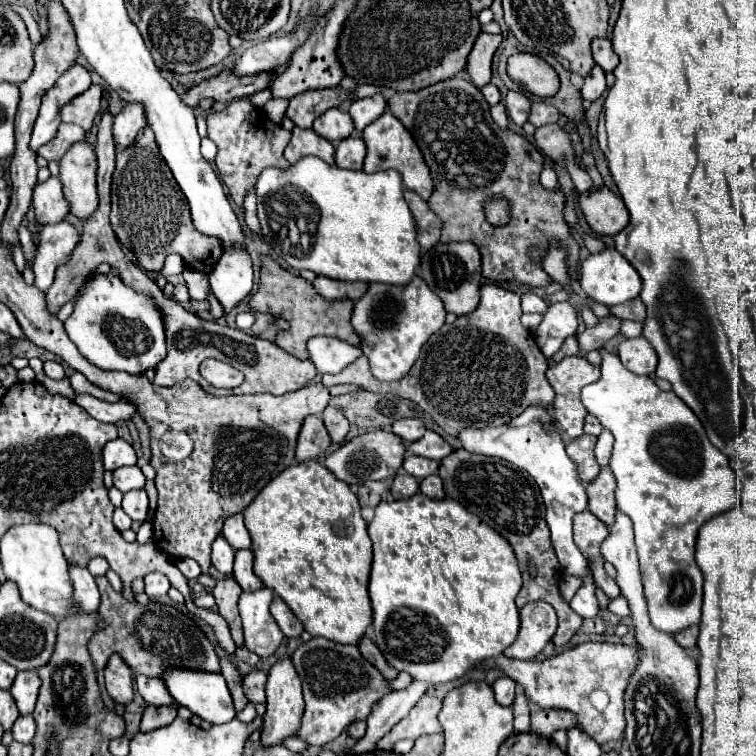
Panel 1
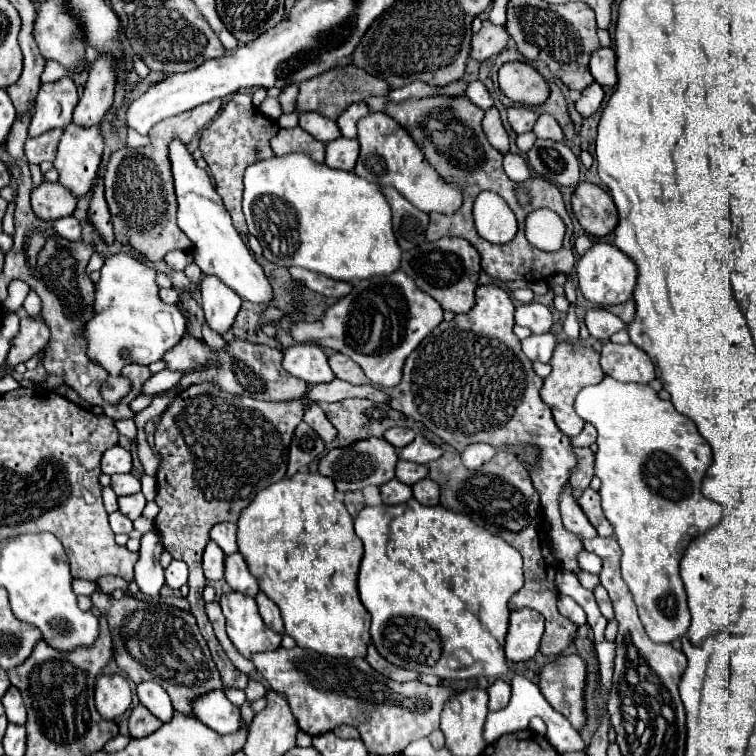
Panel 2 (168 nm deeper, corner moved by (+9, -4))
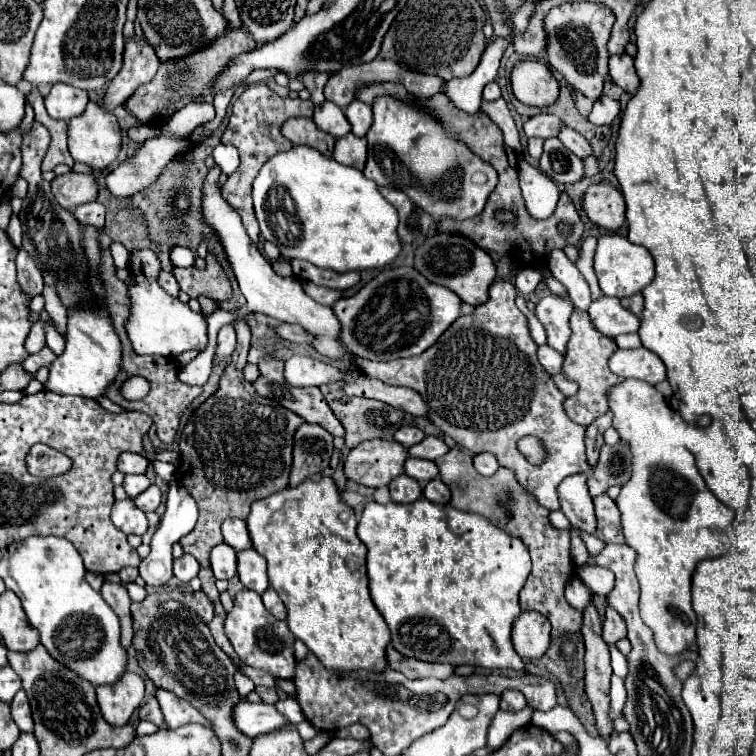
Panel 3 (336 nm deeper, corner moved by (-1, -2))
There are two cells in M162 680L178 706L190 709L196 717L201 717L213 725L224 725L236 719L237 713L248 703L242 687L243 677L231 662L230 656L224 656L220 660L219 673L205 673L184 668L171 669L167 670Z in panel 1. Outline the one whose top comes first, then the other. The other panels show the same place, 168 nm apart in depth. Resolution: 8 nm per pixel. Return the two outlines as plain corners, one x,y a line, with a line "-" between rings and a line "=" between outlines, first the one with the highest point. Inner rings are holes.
224,656
220,660
220,672
227,682
235,710
237,710
237,712
241,711
245,708
245,705
247,705
248,699
242,687
243,677
241,673
239,673
239,669
231,662
230,656
=
184,668
171,669
167,670
162,680
167,686
168,692
171,693
171,697
175,698
176,704
190,709
196,717
201,717
213,725
224,725
224,723
236,719
238,712
235,710
227,682
221,672
205,673

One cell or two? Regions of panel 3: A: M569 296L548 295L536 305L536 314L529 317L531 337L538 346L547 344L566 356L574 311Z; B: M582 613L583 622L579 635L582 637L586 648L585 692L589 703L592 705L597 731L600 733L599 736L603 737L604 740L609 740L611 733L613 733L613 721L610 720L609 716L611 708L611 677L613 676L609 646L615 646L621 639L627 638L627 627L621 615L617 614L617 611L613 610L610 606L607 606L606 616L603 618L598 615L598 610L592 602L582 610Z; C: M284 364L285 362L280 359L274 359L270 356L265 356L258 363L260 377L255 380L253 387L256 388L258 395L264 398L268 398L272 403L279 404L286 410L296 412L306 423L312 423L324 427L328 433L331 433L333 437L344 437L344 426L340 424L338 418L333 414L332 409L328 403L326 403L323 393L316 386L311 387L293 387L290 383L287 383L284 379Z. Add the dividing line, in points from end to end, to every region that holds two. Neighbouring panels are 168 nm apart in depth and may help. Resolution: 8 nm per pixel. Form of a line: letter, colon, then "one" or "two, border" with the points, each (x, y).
A: two, border (533, 316), (545, 328), (547, 343)
B: two, border (603, 618), (600, 637), (608, 646)
C: one

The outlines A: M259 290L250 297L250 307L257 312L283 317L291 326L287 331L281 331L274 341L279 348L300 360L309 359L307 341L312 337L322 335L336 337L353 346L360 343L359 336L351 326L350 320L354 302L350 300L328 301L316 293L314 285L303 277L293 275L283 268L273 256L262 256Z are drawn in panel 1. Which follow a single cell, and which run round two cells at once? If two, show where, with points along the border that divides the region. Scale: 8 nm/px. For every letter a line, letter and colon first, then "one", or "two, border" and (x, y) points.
A: one

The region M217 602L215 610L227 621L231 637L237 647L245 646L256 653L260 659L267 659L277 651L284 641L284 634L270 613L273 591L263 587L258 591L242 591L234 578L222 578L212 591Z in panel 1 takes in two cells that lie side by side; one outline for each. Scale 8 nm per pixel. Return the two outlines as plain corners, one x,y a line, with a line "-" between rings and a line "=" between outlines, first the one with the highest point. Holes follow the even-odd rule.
222,578
212,591
217,602
215,610
227,621
231,637
237,647
244,646
242,619
238,610
238,600
242,592
241,586
234,578
=
264,586
258,591
242,591
238,600
244,646
260,659
273,655
285,639
270,613
273,596
273,591

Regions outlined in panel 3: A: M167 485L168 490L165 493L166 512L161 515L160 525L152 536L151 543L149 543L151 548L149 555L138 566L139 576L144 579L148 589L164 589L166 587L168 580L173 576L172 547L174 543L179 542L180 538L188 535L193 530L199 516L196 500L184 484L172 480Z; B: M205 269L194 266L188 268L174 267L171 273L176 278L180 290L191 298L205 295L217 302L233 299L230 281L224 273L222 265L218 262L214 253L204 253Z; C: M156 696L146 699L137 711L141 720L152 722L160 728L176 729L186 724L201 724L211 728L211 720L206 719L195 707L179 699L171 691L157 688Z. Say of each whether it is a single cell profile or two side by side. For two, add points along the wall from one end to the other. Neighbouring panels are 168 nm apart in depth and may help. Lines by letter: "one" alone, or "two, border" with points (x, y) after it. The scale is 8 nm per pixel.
A: one
B: one
C: two, border (156, 696), (161, 712), (165, 727)

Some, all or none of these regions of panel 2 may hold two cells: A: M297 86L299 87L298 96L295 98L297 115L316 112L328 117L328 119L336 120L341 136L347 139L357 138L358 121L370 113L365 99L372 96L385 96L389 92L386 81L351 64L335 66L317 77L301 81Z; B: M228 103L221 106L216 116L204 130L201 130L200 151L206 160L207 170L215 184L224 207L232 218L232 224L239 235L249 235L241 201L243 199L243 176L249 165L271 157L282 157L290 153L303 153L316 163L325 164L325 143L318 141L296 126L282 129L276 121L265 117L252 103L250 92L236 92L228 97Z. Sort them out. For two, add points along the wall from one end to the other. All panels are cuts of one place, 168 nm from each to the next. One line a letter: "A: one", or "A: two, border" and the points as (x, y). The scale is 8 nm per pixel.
A: two, border (364, 101), (353, 102), (336, 120)
B: two, border (280, 128), (270, 140), (270, 148), (275, 156)

